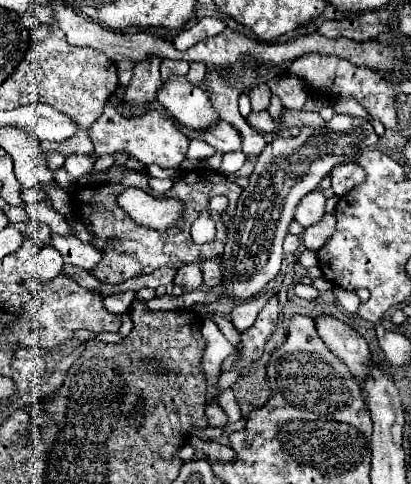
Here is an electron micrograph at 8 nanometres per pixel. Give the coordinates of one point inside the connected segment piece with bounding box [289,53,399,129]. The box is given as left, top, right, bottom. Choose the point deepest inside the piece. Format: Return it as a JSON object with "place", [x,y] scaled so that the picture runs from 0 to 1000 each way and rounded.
{"place":[798,155]}

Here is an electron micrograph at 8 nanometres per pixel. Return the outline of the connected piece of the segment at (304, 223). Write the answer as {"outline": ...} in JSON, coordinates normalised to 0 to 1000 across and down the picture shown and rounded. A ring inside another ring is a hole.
{"outline":[[[776,390],[747,399],[718,428],[718,457],[732,469],[752,469],[752,465],[766,465],[771,457],[781,457],[791,444],[791,411],[796,407]]]}

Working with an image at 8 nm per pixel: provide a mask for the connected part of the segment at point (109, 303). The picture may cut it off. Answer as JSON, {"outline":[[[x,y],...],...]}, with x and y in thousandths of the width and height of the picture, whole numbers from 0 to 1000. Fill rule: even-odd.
{"outline":[[[294,601],[294,605],[260,610],[251,622],[255,622],[260,643],[270,643],[270,647],[280,647],[280,651],[299,651],[304,643],[314,643],[328,610],[333,610],[328,601]]]}

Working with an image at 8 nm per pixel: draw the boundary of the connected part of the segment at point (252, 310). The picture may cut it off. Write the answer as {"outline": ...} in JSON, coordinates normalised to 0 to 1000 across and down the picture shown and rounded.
{"outline":[[[655,597],[650,610],[640,610],[640,614],[620,614],[620,618],[601,622],[601,626],[572,630],[567,643],[562,643],[562,667],[572,671],[572,680],[586,684],[586,688],[591,688],[596,680],[606,680],[606,676],[620,667],[630,638],[650,626],[655,614],[664,614],[664,605],[669,605],[669,597]]]}

